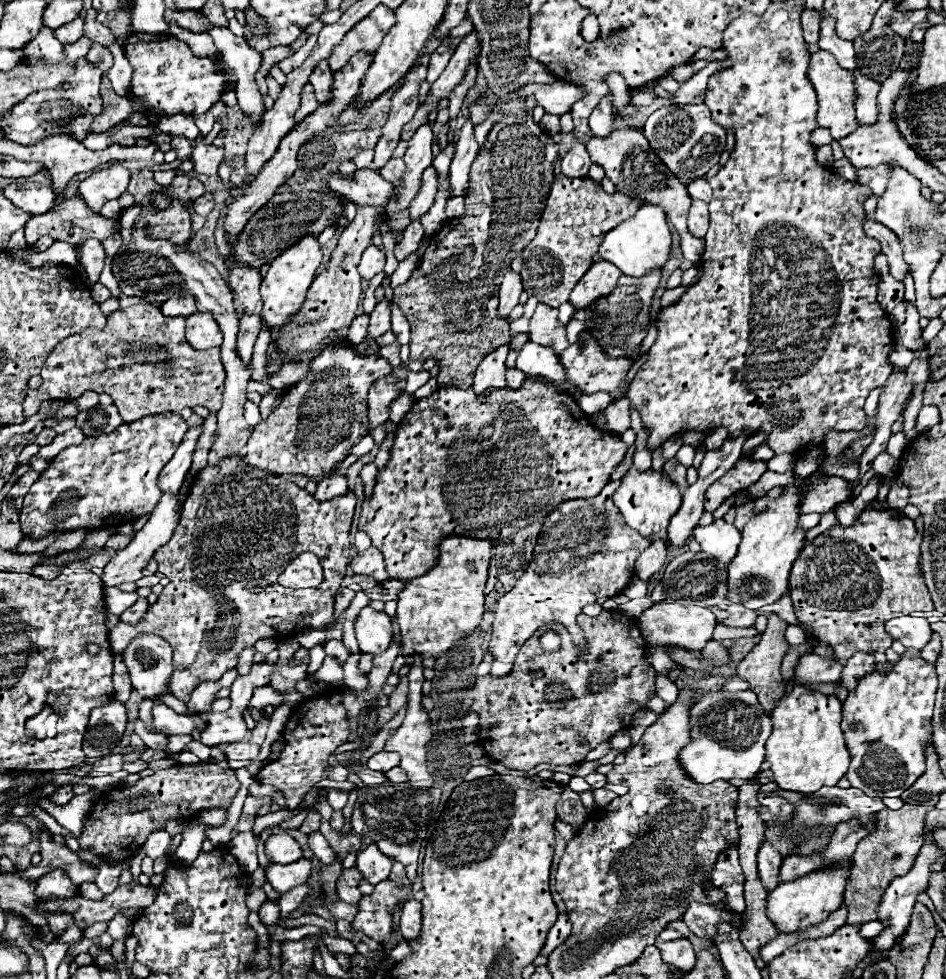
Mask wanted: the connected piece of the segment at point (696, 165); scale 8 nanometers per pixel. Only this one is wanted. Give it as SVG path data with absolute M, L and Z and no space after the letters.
M671 104L667 108L659 108L647 118L643 134L649 140L655 154L659 154L659 160L683 184L703 178L709 172L709 168L719 162L719 156L725 150L725 128L713 122L711 110L705 104L697 106Z

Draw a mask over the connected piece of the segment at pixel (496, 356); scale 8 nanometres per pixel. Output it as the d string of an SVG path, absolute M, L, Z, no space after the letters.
M509 344L499 346L499 350L491 352L477 368L473 390L477 396L485 394L489 388L505 388L505 358L509 354Z

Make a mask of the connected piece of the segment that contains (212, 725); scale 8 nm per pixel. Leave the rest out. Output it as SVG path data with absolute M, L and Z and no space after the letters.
M239 676L233 686L231 686L231 698L233 704L227 712L221 714L203 714L201 718L205 720L207 728L201 732L201 742L205 746L219 746L219 744L229 744L229 742L241 742L245 734L249 732L243 720L243 712L249 704L251 692L243 684L243 678Z

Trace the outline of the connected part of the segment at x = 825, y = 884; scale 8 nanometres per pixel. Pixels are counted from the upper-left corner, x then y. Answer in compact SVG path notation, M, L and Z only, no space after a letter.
M819 870L797 878L795 882L783 882L767 898L767 916L775 924L779 934L793 934L817 926L843 904L847 880L849 870Z

